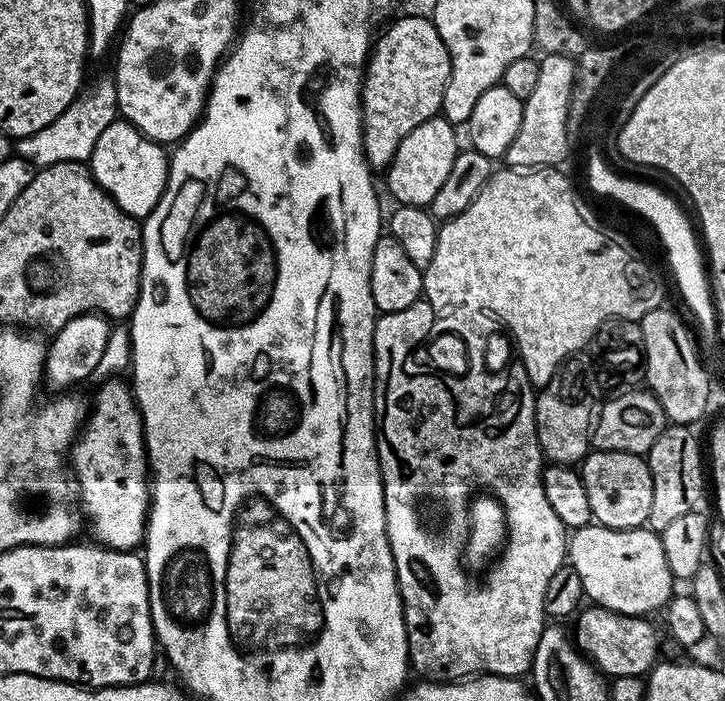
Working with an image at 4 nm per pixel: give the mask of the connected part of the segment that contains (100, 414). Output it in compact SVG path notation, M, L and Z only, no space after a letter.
M120 378L105 379L92 404L90 400L90 415L70 449L70 468L74 473L74 484L87 527L88 524L92 527L91 539L105 548L131 552L141 547L146 531L150 507L150 469L144 447L144 420L140 417L140 407L135 402L131 387L122 381Z

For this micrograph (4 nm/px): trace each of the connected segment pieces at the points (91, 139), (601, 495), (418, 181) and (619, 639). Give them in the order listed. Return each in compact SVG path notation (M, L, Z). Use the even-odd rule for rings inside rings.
M111 75L102 76L90 87L83 87L71 106L54 122L48 123L42 130L30 136L19 137L14 144L15 153L17 157L25 159L37 169L48 168L64 161L85 163L91 159L99 135L117 119L118 115L115 79Z
M592 450L584 457L578 471L586 486L586 498L590 498L590 510L595 523L618 530L647 525L650 505L654 502L654 482L644 456Z
M443 115L431 116L422 126L414 126L398 146L391 164L386 169L388 175L388 192L396 199L397 205L412 204L415 208L431 205L434 194L438 194L450 166L454 166L457 148L455 130Z
M588 606L575 617L575 620L576 647L581 653L587 655L605 677L644 676L651 672L657 663L658 633L656 634L656 628L651 624L651 619L611 612L609 608Z

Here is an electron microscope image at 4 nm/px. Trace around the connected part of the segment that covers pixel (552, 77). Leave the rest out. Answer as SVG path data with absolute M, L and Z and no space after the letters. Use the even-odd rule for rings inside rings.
M548 54L543 59L539 61L538 82L535 83L534 90L530 90L530 94L523 97L524 109L522 110L521 125L518 126L518 134L514 138L514 142L510 142L510 146L504 151L502 157L503 163L508 163L505 165L512 170L560 166L560 163L568 156L570 135L567 132L567 116L573 85L577 81L577 65L574 63L573 57L568 54Z

